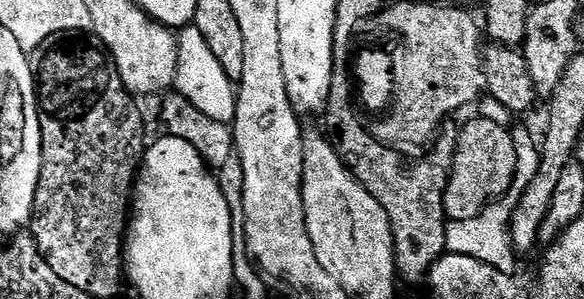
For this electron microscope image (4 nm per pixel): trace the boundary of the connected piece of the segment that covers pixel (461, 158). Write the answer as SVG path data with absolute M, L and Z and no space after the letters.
M476 117L464 125L460 138L456 141L456 149L452 153L452 174L448 176L448 186L444 192L444 212L448 221L465 221L474 219L474 215L482 212L487 205L501 200L504 192L512 189L512 180L516 178L516 152L512 139L512 129L499 125L492 117Z

